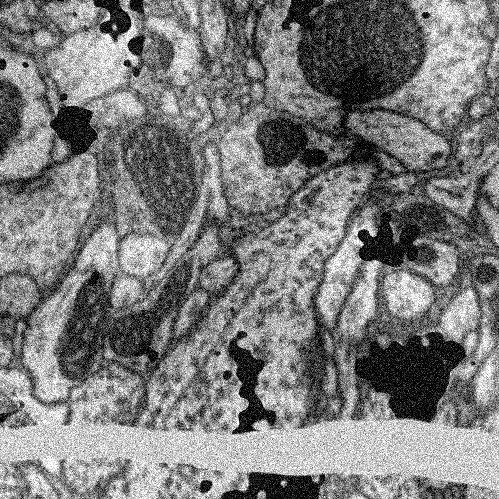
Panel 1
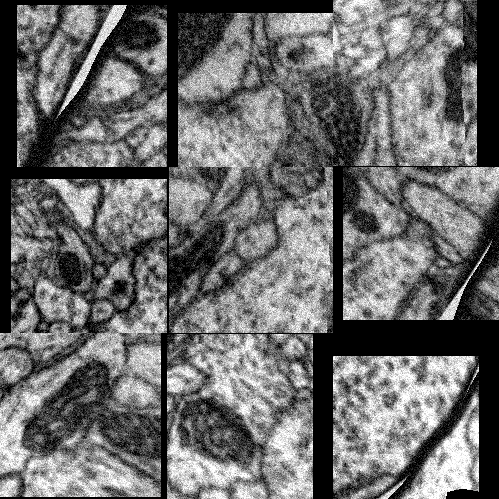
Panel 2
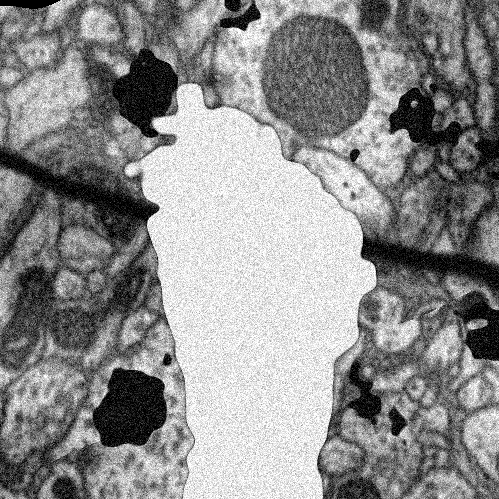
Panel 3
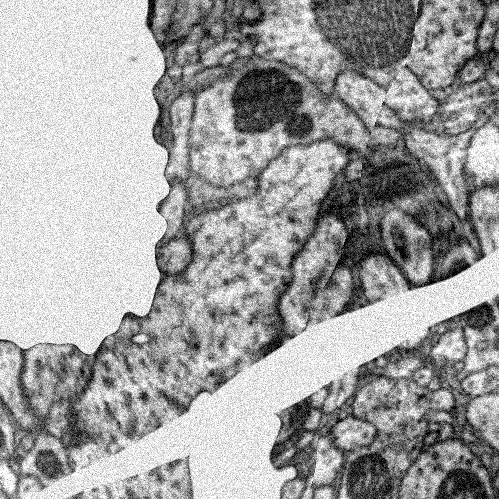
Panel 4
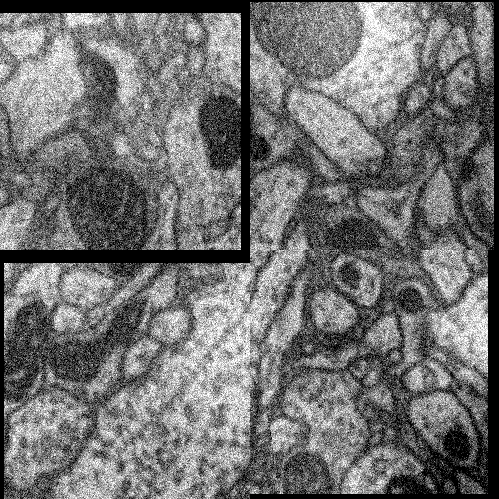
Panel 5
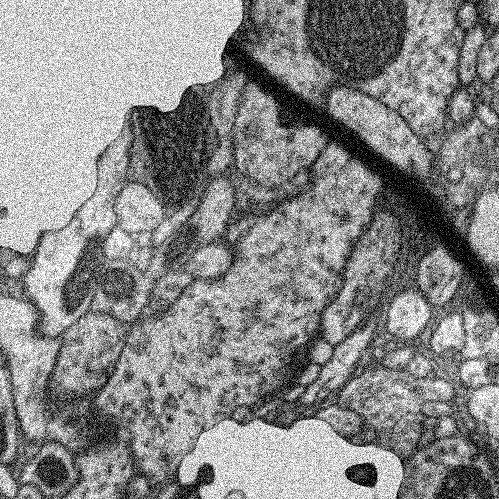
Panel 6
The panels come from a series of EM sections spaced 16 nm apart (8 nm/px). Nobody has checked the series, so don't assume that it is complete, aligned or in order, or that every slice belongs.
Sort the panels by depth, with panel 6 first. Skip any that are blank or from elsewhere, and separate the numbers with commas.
6, 4, 3, 5, 1, 2

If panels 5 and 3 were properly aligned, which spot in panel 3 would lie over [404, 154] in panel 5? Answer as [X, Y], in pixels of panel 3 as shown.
[412, 214]

